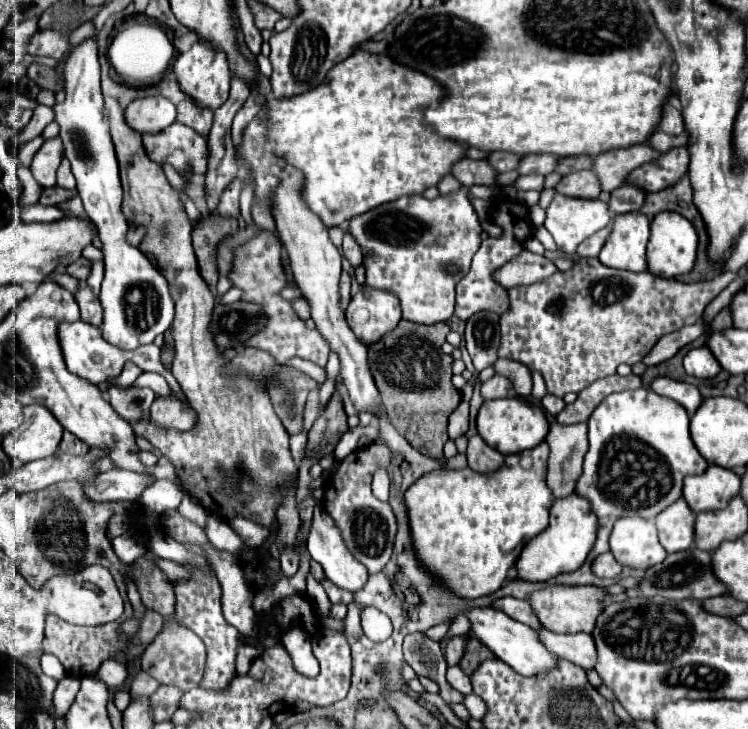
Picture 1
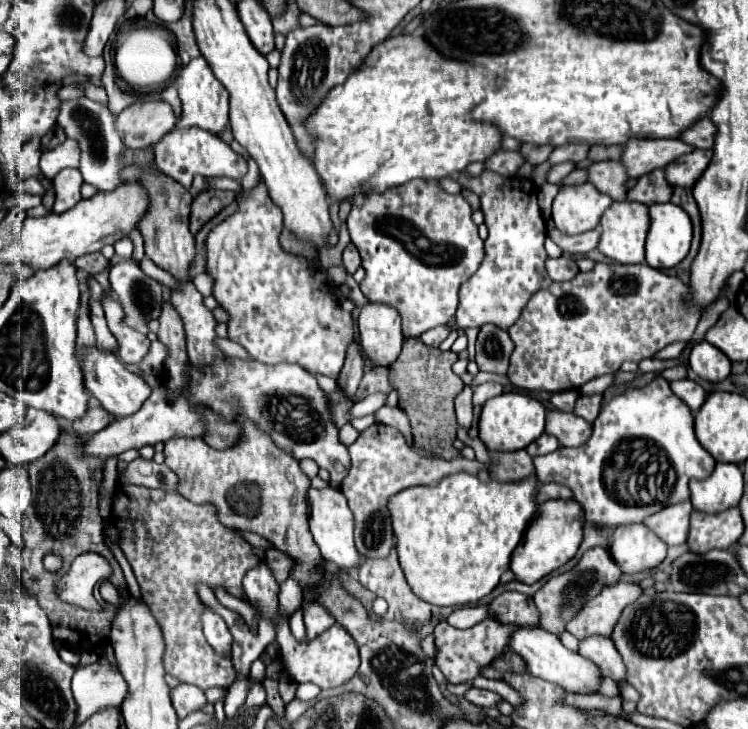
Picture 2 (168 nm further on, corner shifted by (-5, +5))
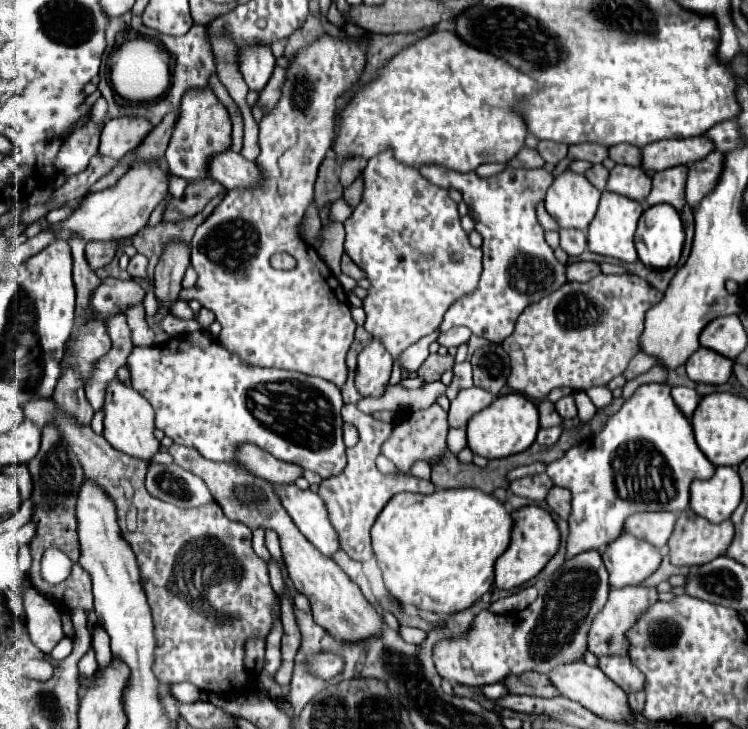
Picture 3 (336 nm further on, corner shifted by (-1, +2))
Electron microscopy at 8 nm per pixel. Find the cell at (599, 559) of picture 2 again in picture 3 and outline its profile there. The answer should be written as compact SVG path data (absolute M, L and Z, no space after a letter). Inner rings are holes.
M597 550L569 558L541 588L537 600L517 614L479 612L469 630L457 638L443 638L433 646L433 662L441 678L473 688L501 682L509 672L549 672L561 662L579 660L585 652L587 630L595 614L605 606L609 574Z

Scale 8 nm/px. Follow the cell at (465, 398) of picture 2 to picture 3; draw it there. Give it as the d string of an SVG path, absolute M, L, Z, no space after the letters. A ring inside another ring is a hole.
M465 360L465 362L461 362L461 364L455 364L453 366L453 382L451 382L451 386L455 388L455 396L457 396L457 392L461 390L461 388L469 388L469 386L473 386L473 373L472 366L469 364L469 360Z

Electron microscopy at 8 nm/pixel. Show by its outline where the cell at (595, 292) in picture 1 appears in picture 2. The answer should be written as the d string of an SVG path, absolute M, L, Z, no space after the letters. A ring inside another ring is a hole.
M597 263L593 271L579 273L567 283L553 283L549 289L537 291L523 309L517 323L509 329L515 343L509 365L509 381L519 389L529 391L559 391L579 389L587 381L619 371L623 361L635 361L653 357L667 343L689 341L701 311L683 305L683 297L689 287L677 277L669 277L647 263L643 265L605 265Z

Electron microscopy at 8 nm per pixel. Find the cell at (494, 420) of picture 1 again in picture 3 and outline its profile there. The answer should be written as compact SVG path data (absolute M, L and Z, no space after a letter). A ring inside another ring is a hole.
M521 394L497 396L487 410L475 414L467 426L467 444L473 454L483 458L507 458L527 450L539 432L539 412L537 406Z

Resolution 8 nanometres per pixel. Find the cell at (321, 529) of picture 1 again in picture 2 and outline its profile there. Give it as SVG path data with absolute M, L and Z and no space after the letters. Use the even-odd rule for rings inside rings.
M329 485L323 489L309 487L307 513L309 513L309 529L313 533L313 539L321 551L323 559L337 567L345 567L345 569L359 567L359 553L353 543L353 515L351 515L351 509L349 509L343 493Z

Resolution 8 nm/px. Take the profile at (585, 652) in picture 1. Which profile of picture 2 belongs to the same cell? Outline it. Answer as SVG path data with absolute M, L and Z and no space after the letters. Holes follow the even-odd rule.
M599 635L587 637L579 643L579 653L591 659L593 663L597 663L597 667L605 677L613 679L615 683L625 681L625 665L611 639Z

